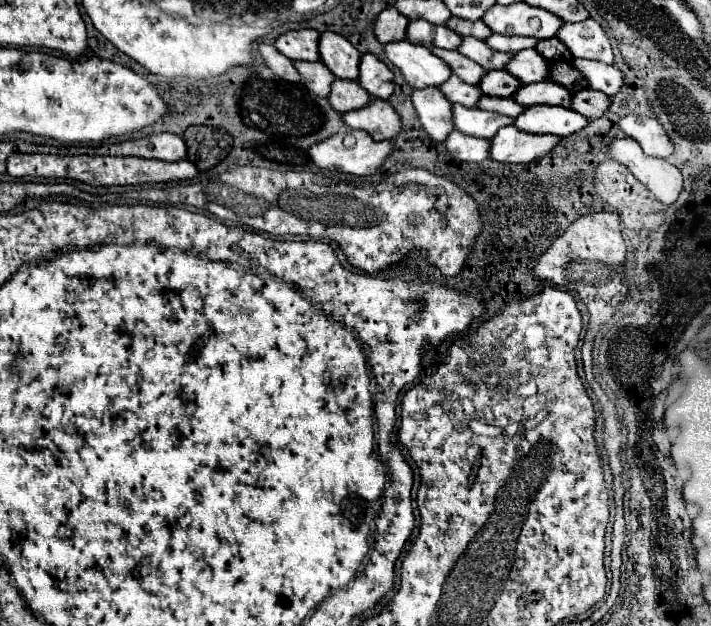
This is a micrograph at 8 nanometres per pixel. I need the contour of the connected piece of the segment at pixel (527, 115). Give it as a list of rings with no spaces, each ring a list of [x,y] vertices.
[[[530,106],[516,120],[518,130],[530,134],[556,134],[570,136],[586,126],[586,118],[570,108],[560,106]]]

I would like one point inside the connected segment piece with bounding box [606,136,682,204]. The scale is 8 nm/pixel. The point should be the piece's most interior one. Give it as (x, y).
(662, 179)

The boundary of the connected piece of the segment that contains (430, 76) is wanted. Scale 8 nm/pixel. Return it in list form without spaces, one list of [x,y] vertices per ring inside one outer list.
[[[390,42],[384,46],[386,58],[402,72],[412,88],[438,86],[450,78],[450,68],[428,48],[410,42]]]

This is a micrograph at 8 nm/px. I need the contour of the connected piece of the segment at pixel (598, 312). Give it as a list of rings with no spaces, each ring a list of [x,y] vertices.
[[[596,212],[596,214],[586,214],[582,218],[578,218],[574,224],[570,224],[570,228],[558,236],[552,246],[540,254],[540,258],[536,260],[536,266],[532,268],[534,278],[540,282],[552,280],[554,286],[560,286],[566,292],[574,292],[580,296],[580,300],[584,302],[584,306],[588,308],[590,314],[590,322],[588,322],[588,332],[586,338],[582,342],[582,362],[584,362],[584,372],[586,372],[586,380],[590,384],[590,388],[596,394],[596,400],[602,408],[602,416],[604,416],[604,448],[608,454],[608,462],[614,474],[614,502],[616,502],[616,516],[614,516],[614,526],[612,526],[612,552],[610,552],[610,570],[612,570],[612,590],[610,590],[610,598],[606,601],[606,606],[612,604],[612,598],[616,598],[618,594],[618,578],[620,578],[620,564],[622,564],[622,540],[624,540],[624,512],[622,512],[622,482],[620,482],[620,474],[622,474],[622,466],[620,466],[620,422],[616,416],[616,408],[614,404],[608,400],[608,396],[604,394],[604,390],[600,388],[600,384],[596,382],[594,374],[592,374],[592,342],[594,336],[598,332],[598,328],[610,320],[610,316],[616,312],[616,300],[614,296],[618,294],[618,298],[626,296],[626,284],[622,278],[622,262],[624,262],[624,254],[626,254],[626,244],[620,232],[620,218],[616,212]]]

